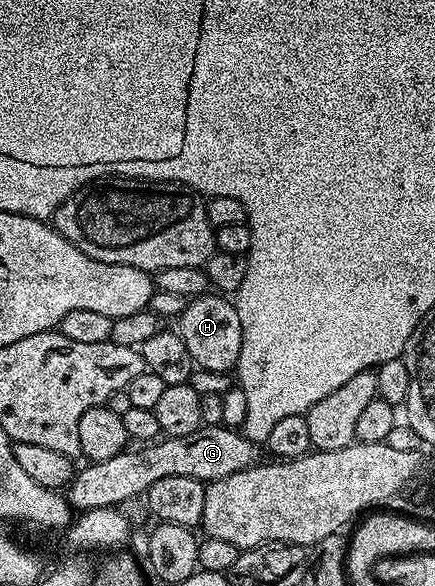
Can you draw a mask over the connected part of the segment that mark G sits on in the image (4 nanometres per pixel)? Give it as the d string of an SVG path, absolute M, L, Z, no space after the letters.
M225 426L198 427L193 433L185 437L163 437L153 443L136 446L117 453L117 457L109 457L109 461L100 463L88 462L87 467L80 466L75 473L75 480L66 488L67 500L76 508L81 507L84 512L93 509L105 509L106 507L118 508L119 503L127 503L130 499L146 496L149 485L161 481L161 477L193 477L203 480L204 484L213 482L214 479L229 477L233 473L241 473L241 469L249 469L260 462L260 448L254 441L247 438L242 430Z

